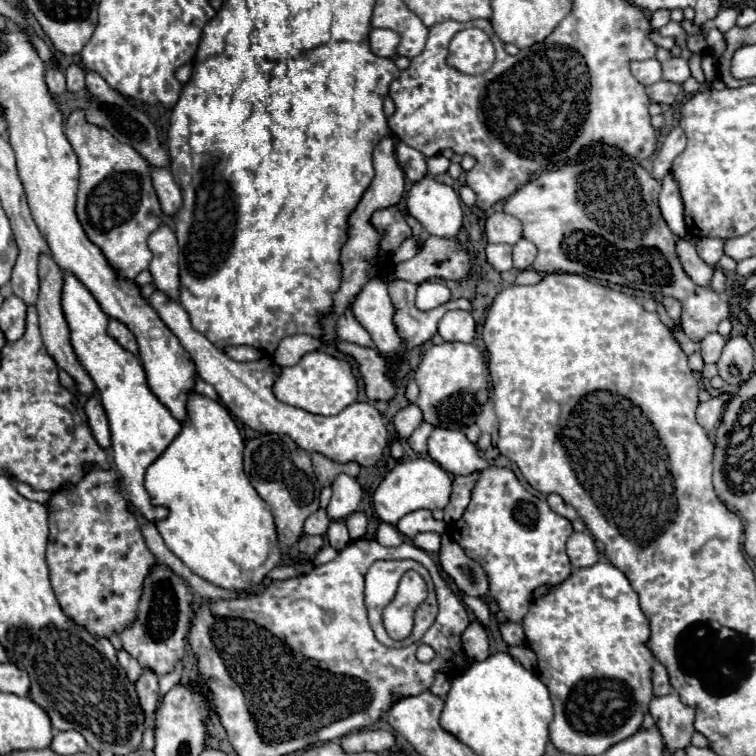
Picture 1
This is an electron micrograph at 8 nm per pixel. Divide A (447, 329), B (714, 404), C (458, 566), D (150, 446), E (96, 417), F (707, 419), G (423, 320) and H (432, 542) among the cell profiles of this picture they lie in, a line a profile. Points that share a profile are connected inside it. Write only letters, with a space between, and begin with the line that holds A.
A
B F
C
D
E
G
H

